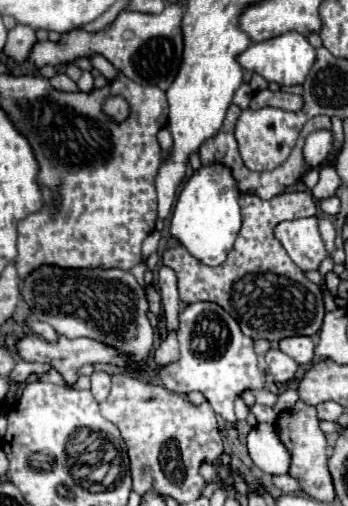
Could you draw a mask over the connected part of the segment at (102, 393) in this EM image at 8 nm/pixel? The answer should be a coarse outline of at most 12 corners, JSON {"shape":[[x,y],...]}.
{"shape":[[94,372],[92,394],[96,402],[104,402],[110,394],[110,376]]}

